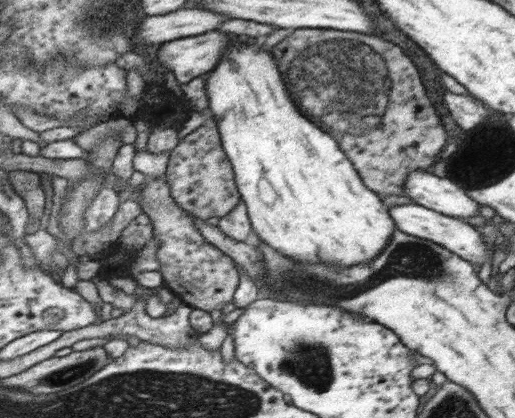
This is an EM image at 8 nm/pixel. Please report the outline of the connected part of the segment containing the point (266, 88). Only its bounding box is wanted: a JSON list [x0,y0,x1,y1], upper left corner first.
[205,37,398,268]

